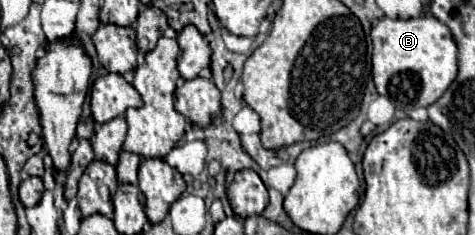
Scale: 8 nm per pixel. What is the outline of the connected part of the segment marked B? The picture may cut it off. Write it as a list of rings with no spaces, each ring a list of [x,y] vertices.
[[[382,17],[372,27],[372,79],[380,95],[396,101],[404,111],[412,107],[428,107],[436,99],[442,97],[442,93],[448,89],[448,85],[456,79],[458,63],[456,63],[456,43],[452,39],[450,29],[440,23],[434,17],[416,17],[416,19],[388,19]]]

